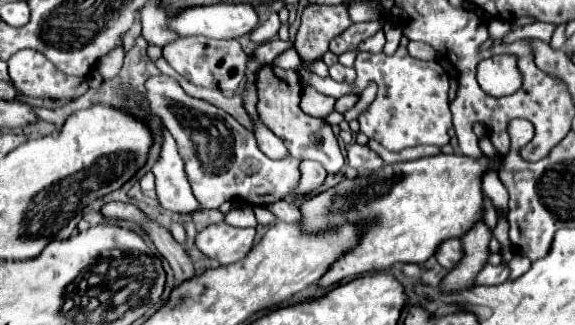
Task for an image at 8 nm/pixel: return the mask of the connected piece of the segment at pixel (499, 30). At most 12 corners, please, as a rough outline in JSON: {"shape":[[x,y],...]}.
{"shape":[[499,18],[488,24],[488,32],[494,40],[511,31],[511,24]]}

